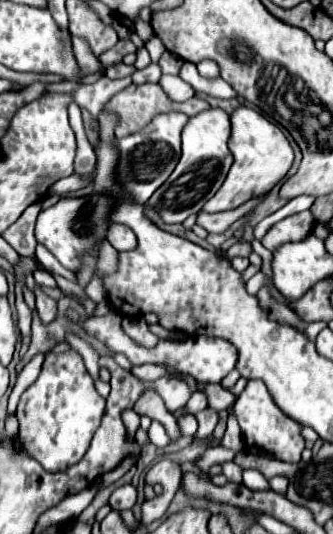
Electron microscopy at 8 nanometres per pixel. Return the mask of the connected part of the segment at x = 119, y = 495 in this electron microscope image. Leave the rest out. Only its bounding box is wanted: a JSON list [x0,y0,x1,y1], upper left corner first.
[109,485,137,511]

